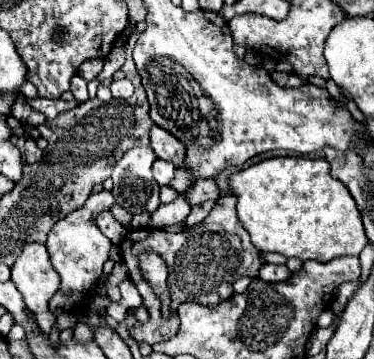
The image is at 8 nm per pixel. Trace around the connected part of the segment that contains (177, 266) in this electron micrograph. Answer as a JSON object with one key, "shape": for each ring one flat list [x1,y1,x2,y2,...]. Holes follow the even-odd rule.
{"shape":[[227,195,227,197,219,197,213,211,195,227,189,229,189,225,179,231,179,233,167,233,163,229,153,229,153,227,145,227,145,229,131,229,127,231,125,239,121,241,119,249,121,249,121,257,129,269,129,279,131,283,137,287,137,291,143,297,143,305,149,311,149,321,147,323,135,323,135,327,129,329,129,337,135,343,161,343,171,339,173,335,177,335,177,307,185,301,195,301,201,305,217,305,225,299,229,299,233,295,233,283,241,277,253,277,257,279,259,269,267,263,263,259,263,253,257,251,257,247,253,247,249,233,241,227,241,221,235,215,235,203,237,197,235,195],[145,249,153,249,159,255,163,255,163,259,167,261,169,267,169,289,171,289,171,317,163,319,161,315,161,301,155,297,155,293,151,291,151,287,147,285,147,281,141,277,137,255]]}

